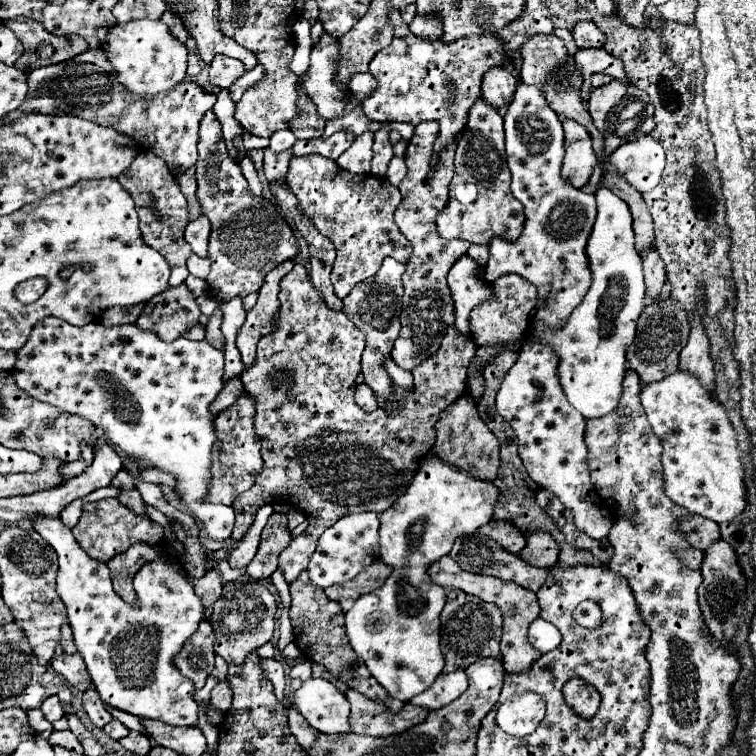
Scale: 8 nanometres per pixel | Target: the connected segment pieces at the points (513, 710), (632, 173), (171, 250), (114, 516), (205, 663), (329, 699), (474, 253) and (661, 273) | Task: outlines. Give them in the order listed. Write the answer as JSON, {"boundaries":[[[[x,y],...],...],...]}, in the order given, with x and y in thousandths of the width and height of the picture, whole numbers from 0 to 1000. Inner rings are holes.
{"boundaries":[[[[690,915],[672,923],[659,937],[659,960],[677,974],[696,974],[720,950],[720,926],[709,915]]],[[[852,180],[841,188],[831,188],[823,190],[810,206],[807,206],[810,217],[815,220],[815,225],[828,235],[828,238],[857,238],[857,251],[862,251],[865,246],[870,246],[876,225],[878,225],[878,196],[862,183],[862,180]]],[[[190,198],[177,209],[175,220],[161,233],[156,233],[156,238],[172,254],[172,259],[177,262],[183,272],[185,304],[188,304],[190,320],[198,328],[206,328],[225,352],[222,376],[225,378],[243,376],[249,368],[246,344],[254,336],[249,320],[243,317],[243,302],[249,296],[249,275],[246,275],[246,262],[238,254],[238,246],[233,243],[233,235],[222,225],[220,214],[209,209],[206,204],[201,204],[198,198]]],[[[143,659],[135,664],[116,664],[108,672],[108,680],[101,698],[95,698],[101,717],[108,722],[108,728],[132,743],[143,743],[148,735],[164,730],[180,717],[193,717],[198,722],[212,720],[217,714],[217,698],[198,688],[196,683],[185,685],[183,680],[175,680],[164,667],[159,667],[156,659]]],[[[275,820],[251,841],[243,857],[228,870],[228,878],[265,913],[283,881],[283,833]]],[[[410,897],[389,915],[389,937],[413,963],[429,971],[460,971],[463,929],[429,897]]],[[[623,323],[618,336],[624,340],[627,344],[630,341],[635,341],[635,344],[630,344],[635,351],[642,352],[644,348],[644,324],[630,324]],[[638,344],[643,344],[643,347],[638,347]]],[[[868,328],[862,331],[849,331],[847,333],[849,344],[852,344],[852,370],[854,370],[854,386],[862,397],[870,397],[873,392],[873,381],[878,378],[881,373],[881,352],[878,347],[873,344]]]]}

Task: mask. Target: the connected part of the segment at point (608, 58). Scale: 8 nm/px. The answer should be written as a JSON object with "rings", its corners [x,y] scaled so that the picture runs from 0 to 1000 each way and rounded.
{"rings":[[[778,63],[778,66],[765,66],[759,71],[762,87],[770,90],[772,98],[772,114],[770,114],[770,130],[772,135],[778,132],[778,122],[780,122],[780,103],[786,95],[799,95],[799,98],[812,98],[815,106],[831,106],[831,98],[825,93],[825,85],[812,77],[810,71],[804,71],[799,63]]]}

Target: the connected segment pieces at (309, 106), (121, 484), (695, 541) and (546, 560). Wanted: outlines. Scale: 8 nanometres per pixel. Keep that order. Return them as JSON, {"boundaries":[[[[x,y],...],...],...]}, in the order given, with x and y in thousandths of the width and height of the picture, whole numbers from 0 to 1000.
{"boundaries":[[[[394,111],[394,119],[397,119],[397,135],[394,135],[397,153],[386,156],[386,164],[381,169],[389,175],[392,183],[399,183],[399,185],[426,183],[431,156],[423,156],[423,151],[418,148],[418,138],[407,130],[407,124],[402,124],[402,116],[397,111]]],[[[161,620],[149,632],[147,638],[147,643],[153,644],[159,648],[169,649],[179,646],[179,635],[177,635],[177,631],[172,626]]],[[[926,683],[902,685],[899,688],[899,701],[905,701],[905,712],[910,712],[910,717],[915,722],[923,722],[929,728],[934,728],[942,717],[952,714],[950,693],[934,688],[934,685],[926,685]]],[[[712,701],[701,709],[696,709],[696,714],[698,714],[696,730],[688,730],[690,741],[696,741],[704,749],[714,749],[714,751],[735,746],[738,733],[741,733],[741,722],[735,720],[735,714],[725,704]]]]}

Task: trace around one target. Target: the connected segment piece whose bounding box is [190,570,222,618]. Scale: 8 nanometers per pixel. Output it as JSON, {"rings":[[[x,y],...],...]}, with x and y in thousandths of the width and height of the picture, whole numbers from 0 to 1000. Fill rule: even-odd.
{"rings":[[[278,754],[270,765],[262,765],[262,767],[257,767],[257,765],[251,765],[251,770],[257,770],[257,775],[259,775],[259,786],[267,791],[267,796],[270,796],[270,817],[275,817],[278,815],[278,810],[280,810],[280,799],[291,791],[291,786],[294,786],[294,765],[291,765],[291,759],[286,757],[286,754]]]}

